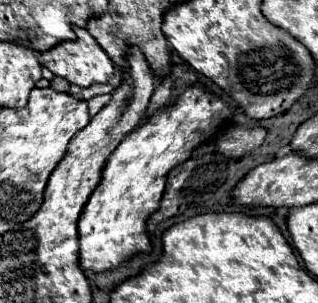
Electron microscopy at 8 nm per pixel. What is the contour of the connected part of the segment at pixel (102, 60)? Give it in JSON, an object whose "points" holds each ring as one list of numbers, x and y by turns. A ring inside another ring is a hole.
{"points":[[74,27,76,39,74,41,62,41,58,47,52,47,50,51,40,53,38,61,48,67,54,75,68,79,70,83,76,83,80,87,88,87,92,83,108,83,114,73,114,63,106,55,106,51,96,43,96,39,82,27]]}

